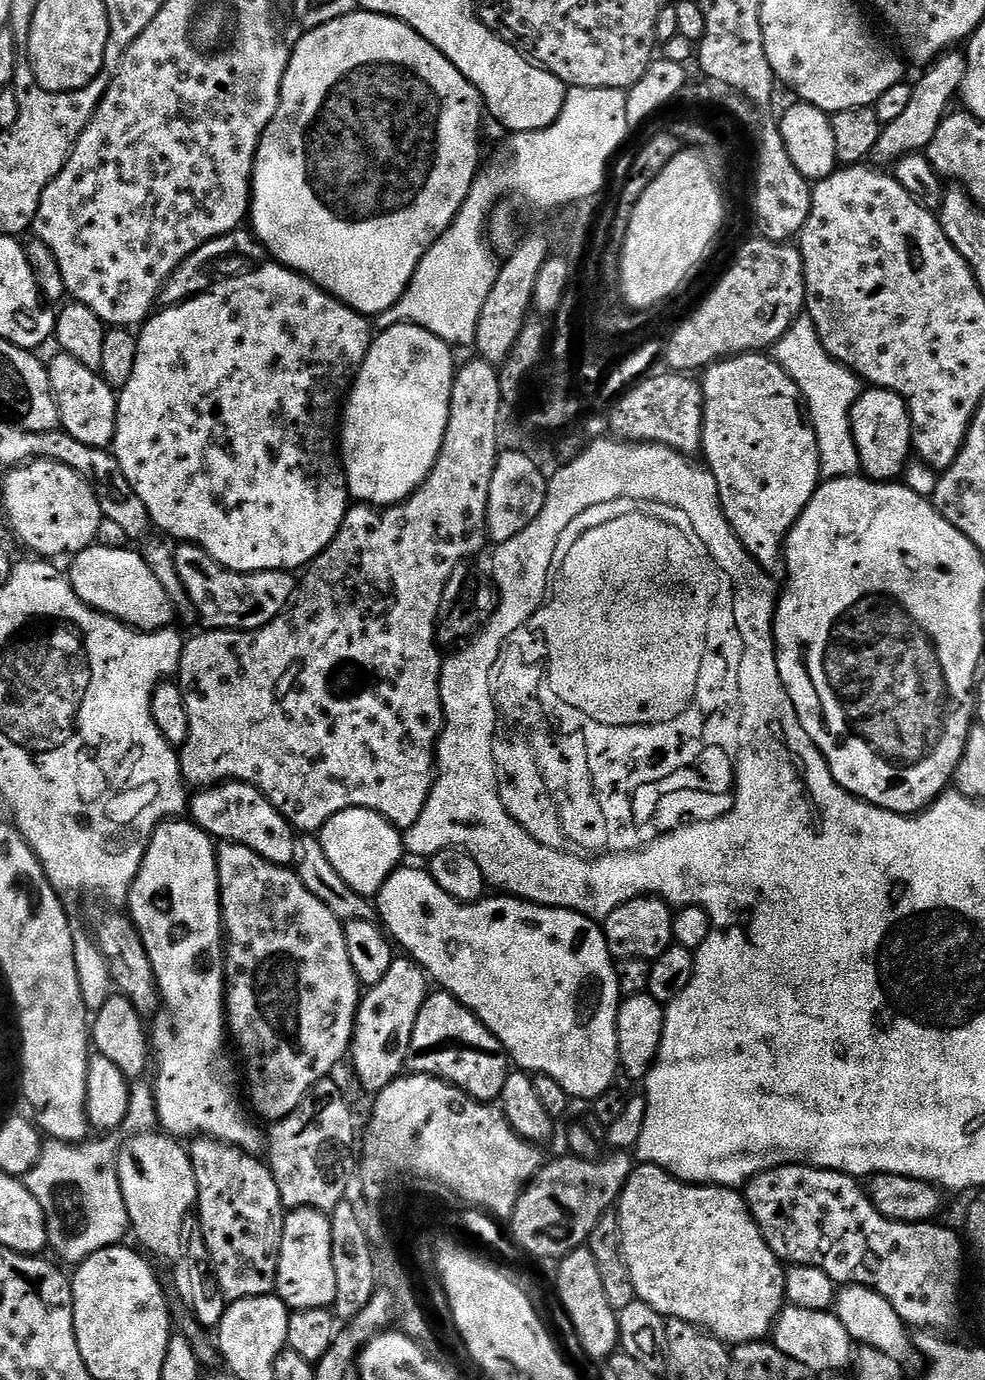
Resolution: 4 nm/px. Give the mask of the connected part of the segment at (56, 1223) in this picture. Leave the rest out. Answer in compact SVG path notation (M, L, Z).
M127 1106L126 1118L119 1126L119 1133L112 1132L109 1133L106 1138L100 1140L95 1140L95 1138L89 1139L87 1141L80 1141L79 1144L64 1143L61 1140L47 1139L42 1145L40 1150L40 1156L38 1162L32 1167L31 1171L27 1173L24 1177L25 1184L30 1192L34 1195L34 1198L38 1199L38 1204L42 1206L44 1221L47 1222L47 1236L48 1245L52 1250L56 1250L66 1261L70 1264L77 1264L85 1260L90 1256L91 1253L96 1253L100 1249L115 1247L119 1245L123 1240L121 1240L125 1234L129 1233L130 1222L129 1214L126 1210L125 1199L122 1196L121 1183L118 1182L118 1172L117 1172L117 1154L120 1153L121 1146L124 1139L134 1137L137 1132L132 1128L132 1107Z

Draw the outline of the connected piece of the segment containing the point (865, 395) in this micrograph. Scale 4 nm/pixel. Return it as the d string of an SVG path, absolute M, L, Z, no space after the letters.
M867 387L854 402L850 414L854 446L858 450L860 472L877 482L896 482L903 477L910 457L912 420L906 402L891 388Z

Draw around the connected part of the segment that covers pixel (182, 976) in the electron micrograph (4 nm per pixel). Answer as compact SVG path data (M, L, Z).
M168 818L156 827L156 833L152 836L152 841L148 843L146 854L142 858L142 866L132 883L132 889L126 901L127 911L130 913L136 928L142 934L142 942L146 946L146 954L150 954L150 966L154 966L156 982L160 985L160 999L162 1009L159 1011L158 1018L163 1021L150 1036L150 1048L154 1053L154 1068L156 1064L156 1080L154 1079L154 1095L156 1098L156 1118L159 1127L167 1135L173 1138L195 1137L199 1134L204 1138L222 1140L226 1144L232 1144L244 1152L253 1154L259 1153L262 1148L262 1132L259 1132L250 1121L244 1117L246 1104L236 1093L236 1088L228 1079L232 1076L232 1064L228 1061L228 1052L224 1049L224 1036L226 1040L226 981L224 978L224 946L226 937L224 934L224 919L220 909L220 883L218 882L218 862L216 861L217 845L213 837L202 831L196 823L188 818Z

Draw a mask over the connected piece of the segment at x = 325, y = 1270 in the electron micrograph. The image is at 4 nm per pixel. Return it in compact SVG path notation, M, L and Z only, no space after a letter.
M294 1208L284 1217L275 1294L291 1310L331 1309L336 1303L338 1282L334 1279L334 1258L330 1254L328 1217L329 1213L316 1208Z

